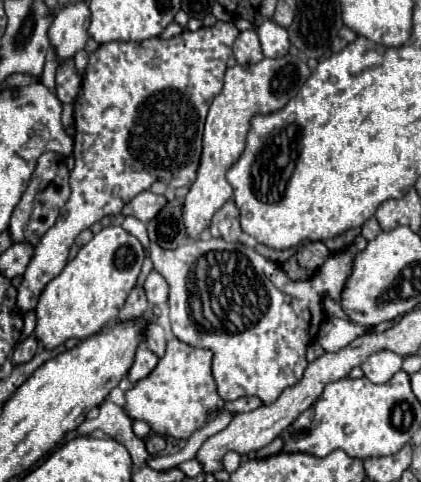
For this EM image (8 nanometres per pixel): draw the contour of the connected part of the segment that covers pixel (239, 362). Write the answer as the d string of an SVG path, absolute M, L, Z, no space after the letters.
M359 234L347 250L337 252L337 254L331 254L331 256L325 260L325 264L323 264L311 278L307 278L307 280L291 280L291 278L287 278L287 276L281 272L281 268L279 268L275 262L267 260L265 256L261 256L255 248L249 248L249 246L245 246L245 244L241 244L241 242L225 242L223 238L211 238L211 240L207 240L207 242L203 242L203 240L191 240L191 242L187 242L183 248L177 248L177 250L163 250L163 248L159 248L157 244L151 244L151 260L153 260L155 270L157 270L157 272L167 280L167 284L169 284L169 318L171 318L173 334L175 334L179 340L183 340L185 344L191 344L191 346L197 346L197 348L207 348L207 350L213 352L213 378L215 378L215 382L217 382L217 392L219 392L219 396L221 396L225 402L227 402L227 400L237 400L237 398L243 398L243 396L257 396L257 398L267 406L267 404L273 404L273 402L281 396L281 392L283 392L285 388L295 386L295 384L303 378L303 372L305 372L305 368L307 368L307 364L309 364L309 362L305 360L307 346L309 346L309 342L317 336L317 332L319 332L319 328L321 328L321 324L323 324L323 318L325 318L325 314L323 314L323 298L329 296L329 298L333 298L333 300L341 300L341 294L343 294L343 290L345 290L345 286L347 286L347 280L349 280L351 272L353 272L355 256L357 256L359 252L363 252L365 248L367 248L367 240Z

